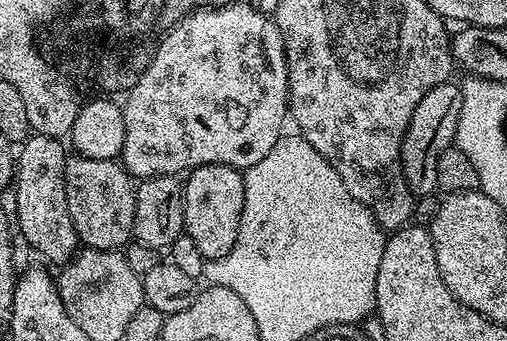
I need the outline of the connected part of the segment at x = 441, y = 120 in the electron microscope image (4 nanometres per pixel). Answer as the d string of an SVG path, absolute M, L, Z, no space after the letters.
M447 83L432 87L432 91L428 91L428 95L424 95L420 103L416 103L416 111L412 111L412 119L402 140L402 170L406 186L411 193L421 195L438 189L437 160L442 152L454 145L454 132L460 115L461 102L461 88L457 84Z

